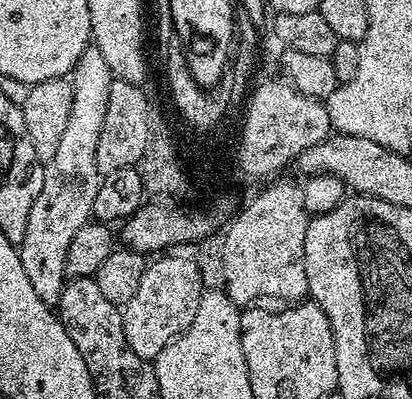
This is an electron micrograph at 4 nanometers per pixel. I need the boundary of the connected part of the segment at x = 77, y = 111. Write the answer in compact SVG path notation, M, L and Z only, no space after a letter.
M96 44L89 45L83 56L79 56L71 75L73 99L67 129L59 139L55 156L44 163L43 188L39 188L39 196L35 196L35 204L31 204L31 216L27 216L27 232L19 244L19 253L35 293L48 306L56 307L61 301L61 289L67 281L67 247L71 239L93 218L95 192L99 192L103 177L95 164L95 148L99 144L99 132L103 132L107 92L113 80L103 52L99 52Z

